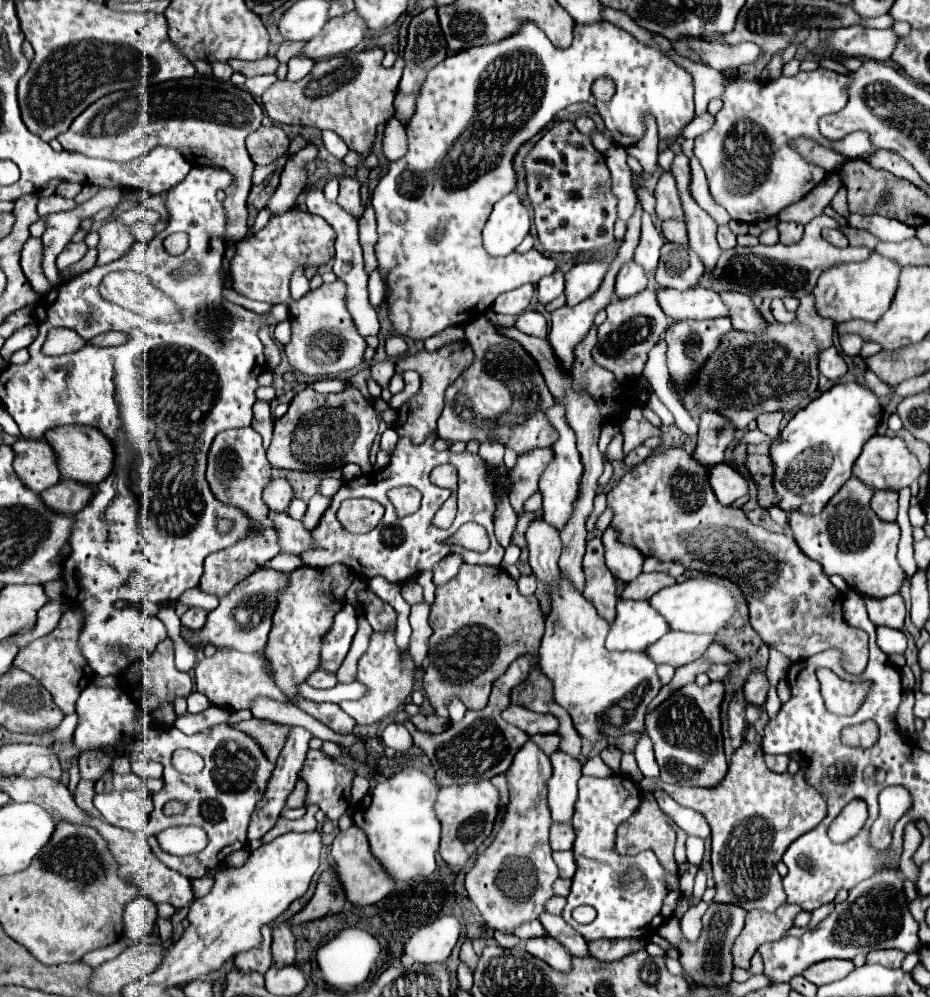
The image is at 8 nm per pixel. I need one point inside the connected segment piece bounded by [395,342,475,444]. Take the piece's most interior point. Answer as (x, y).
(417, 417)

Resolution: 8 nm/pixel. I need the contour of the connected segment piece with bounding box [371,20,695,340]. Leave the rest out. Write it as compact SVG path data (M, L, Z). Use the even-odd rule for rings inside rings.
M525 20L517 32L513 32L511 36L499 40L499 42L491 42L491 44L483 44L483 46L473 46L469 50L461 50L453 56L447 56L441 64L437 64L429 74L427 74L427 80L423 82L423 88L421 88L421 94L419 94L419 100L417 100L417 110L415 110L415 116L411 118L411 122L407 124L407 136L409 136L409 152L397 160L397 162L391 162L389 166L389 172L379 180L377 188L373 190L373 196L371 196L371 206L375 208L375 216L377 216L377 234L379 234L379 240L375 244L375 256L377 256L377 262L379 262L379 274L381 278L385 280L387 284L387 310L389 310L389 322L393 324L393 328L401 334L401 336L407 336L407 338L413 338L413 340L425 340L449 326L455 326L455 324L467 324L471 320L475 320L477 316L483 316L483 312L487 312L493 304L493 300L503 294L503 292L509 292L509 290L515 290L519 288L521 284L537 284L543 276L551 276L555 270L557 270L557 264L551 260L551 258L545 258L541 256L537 250L529 250L527 254L517 254L513 252L511 256L507 258L491 258L487 256L487 252L483 252L483 246L481 246L481 230L493 210L493 204L497 200L501 200L505 194L513 192L515 190L515 170L513 170L513 156L517 154L519 146L523 142L527 142L529 138L533 138L541 128L545 128L559 110L567 108L569 104L575 104L575 102L591 102L595 104L598 113L602 117L606 129L611 132L611 138L615 144L619 146L631 146L635 140L639 140L647 126L645 126L645 116L651 114L655 118L655 122L659 124L659 138L675 138L683 132L683 128L693 120L695 116L695 108L693 108L693 78L691 74L681 68L679 64L675 64L671 58L667 58L665 54L661 54L657 48L653 46L647 46L643 42L639 42L635 36L631 36L629 32L617 28L615 24L611 22L595 22L595 24L575 24L575 38L573 38L573 46L567 48L567 50L559 50L551 44L551 40L545 36L543 30L537 28L537 24L533 24L531 20ZM601 76L611 76L615 86L617 86L617 92L615 96L611 98L607 103L597 102L591 94L591 84L601 78Z

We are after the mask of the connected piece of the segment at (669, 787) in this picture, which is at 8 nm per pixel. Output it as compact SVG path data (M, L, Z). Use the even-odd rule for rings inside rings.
M743 744L741 748L735 750L731 756L729 772L723 778L721 784L715 788L683 788L683 786L673 786L673 784L663 784L661 788L681 806L691 808L701 812L707 822L711 824L711 838L713 838L713 878L715 878L715 898L713 902L723 902L723 904L735 904L745 910L751 908L763 908L763 910L775 910L777 904L785 904L785 892L781 884L781 876L775 868L775 864L781 860L785 848L799 838L801 834L809 832L815 828L825 814L825 802L819 796L815 788L811 788L805 782L805 772L799 770L795 776L791 774L775 774L765 766L763 760L763 750L759 744Z

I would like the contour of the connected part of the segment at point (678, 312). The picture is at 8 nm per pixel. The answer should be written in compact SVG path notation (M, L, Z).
M701 286L687 292L661 288L657 290L657 302L673 322L727 316L727 306L721 302L721 296Z

